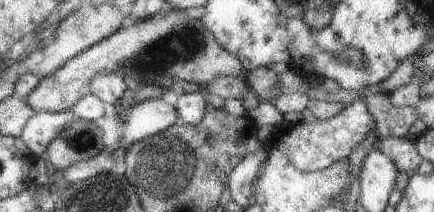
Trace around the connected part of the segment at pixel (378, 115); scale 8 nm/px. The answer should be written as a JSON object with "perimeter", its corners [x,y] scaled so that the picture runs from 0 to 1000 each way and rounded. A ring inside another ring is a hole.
{"perimeter":[[[843,415],[827,439],[848,533],[864,561],[871,656],[882,646],[931,651],[945,590],[959,566],[954,495],[906,505],[894,467],[896,439]]]}

